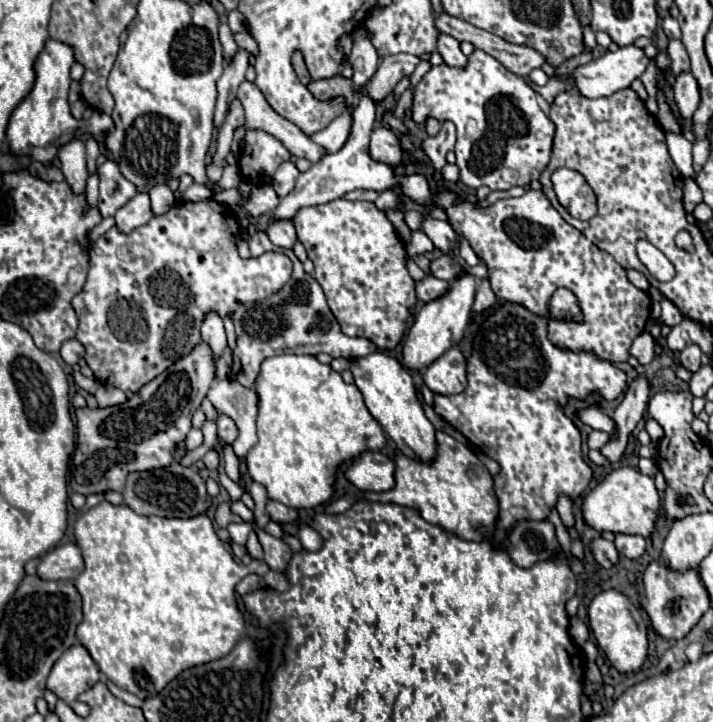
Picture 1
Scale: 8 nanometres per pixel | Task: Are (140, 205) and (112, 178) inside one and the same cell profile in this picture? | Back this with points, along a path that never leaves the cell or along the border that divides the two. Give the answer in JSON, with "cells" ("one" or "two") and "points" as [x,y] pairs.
{"cells":"two","points":[[113,217],[122,207],[126,206],[126,203],[130,202],[130,199],[133,199],[137,195],[137,192]]}

